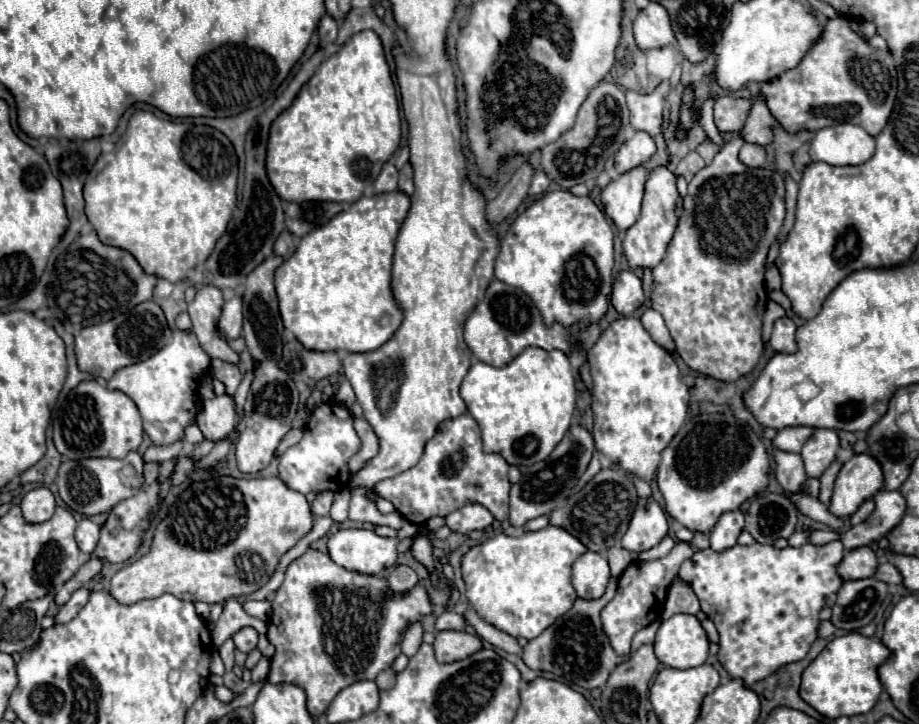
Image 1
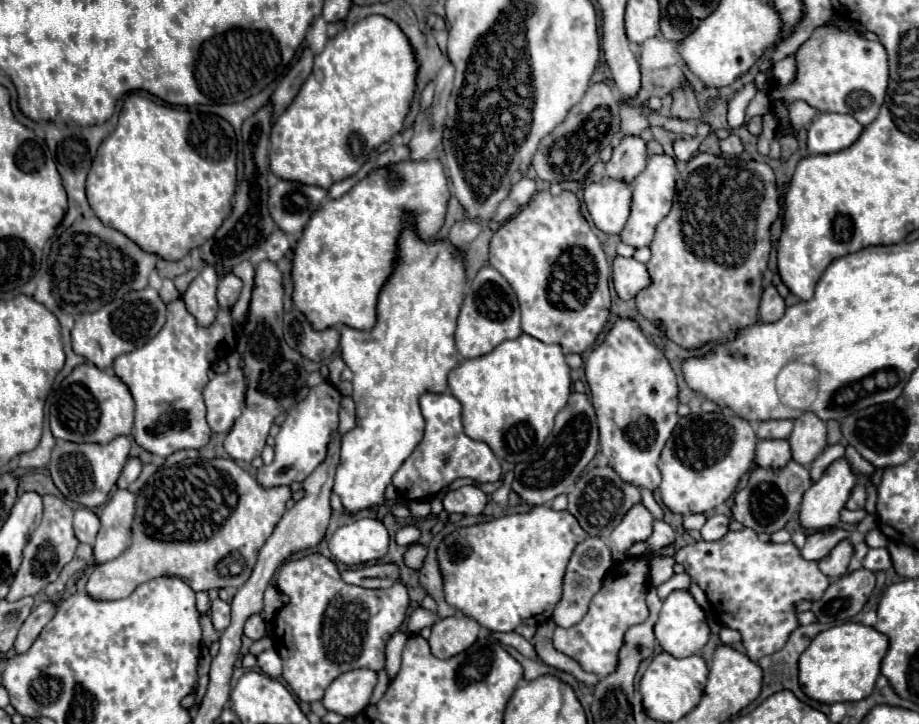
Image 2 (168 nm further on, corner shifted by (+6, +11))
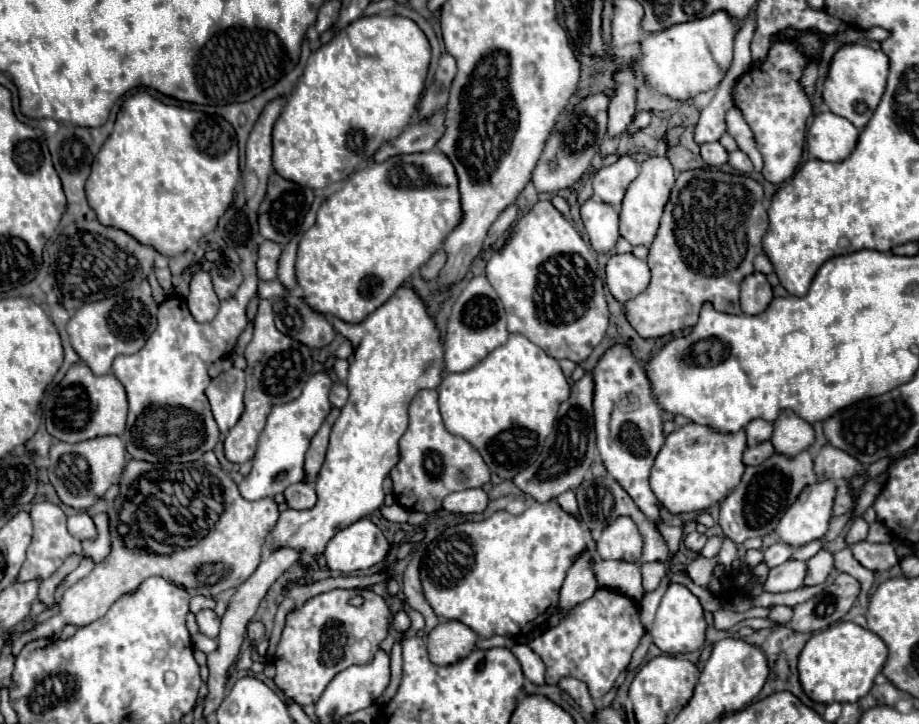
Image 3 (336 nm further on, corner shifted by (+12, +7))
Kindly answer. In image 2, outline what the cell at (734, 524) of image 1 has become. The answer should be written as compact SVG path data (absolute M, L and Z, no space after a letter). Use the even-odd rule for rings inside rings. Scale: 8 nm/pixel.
M720 513L710 515L706 525L700 531L702 539L704 541L718 541L720 537L724 537L728 533L728 523L730 523L730 517L726 517L726 515L720 515Z

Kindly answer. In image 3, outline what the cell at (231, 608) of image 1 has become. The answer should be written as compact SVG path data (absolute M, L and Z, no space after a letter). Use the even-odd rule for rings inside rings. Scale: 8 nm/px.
M202 609L200 613L196 613L196 621L200 627L200 633L216 639L218 631L220 631L220 617L216 615L216 611L212 609Z

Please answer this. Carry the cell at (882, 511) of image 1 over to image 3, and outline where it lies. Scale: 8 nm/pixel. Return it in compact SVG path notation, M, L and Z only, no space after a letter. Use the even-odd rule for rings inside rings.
M788 559L786 563L770 569L764 589L772 591L772 593L794 591L804 585L804 577L806 577L806 561Z

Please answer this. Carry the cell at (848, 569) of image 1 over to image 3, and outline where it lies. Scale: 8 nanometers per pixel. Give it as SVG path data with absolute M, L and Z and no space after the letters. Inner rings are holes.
M820 549L806 563L808 563L808 573L806 573L804 585L820 585L820 583L824 583L826 577L830 575L830 571L834 569L834 557L832 557L832 553L828 549Z

